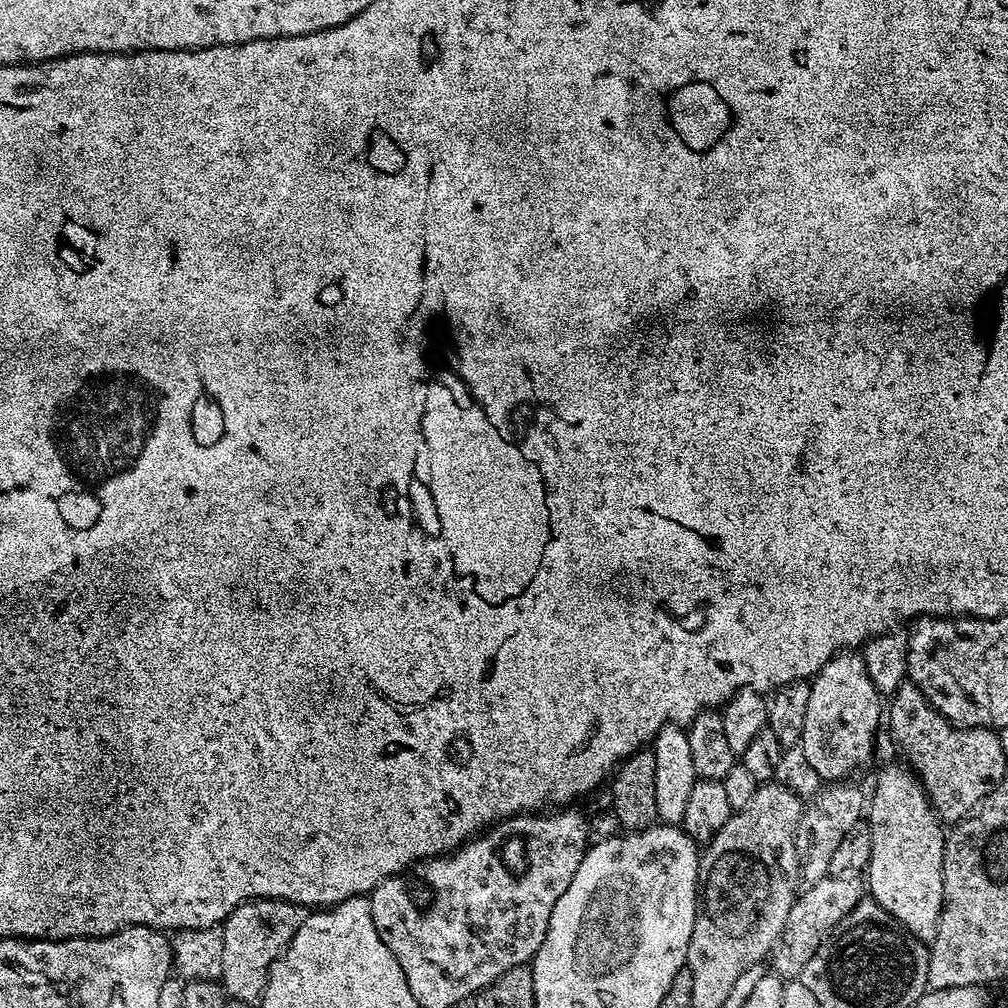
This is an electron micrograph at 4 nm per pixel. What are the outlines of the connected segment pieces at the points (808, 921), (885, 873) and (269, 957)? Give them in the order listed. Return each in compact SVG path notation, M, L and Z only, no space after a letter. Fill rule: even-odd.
M829 874L823 876L818 882L807 885L797 895L790 914L786 914L786 926L778 938L776 947L770 953L771 971L781 980L787 982L797 979L802 974L806 962L810 962L810 958L814 958L814 954L825 936L833 928L839 926L842 918L846 918L846 914L850 914L850 910L858 907L862 899L862 893L860 893L862 884L861 881L859 884L856 880L859 879L848 874Z
M903 763L888 764L876 776L876 789L866 804L866 821L872 832L872 849L868 859L866 888L871 899L881 904L910 934L930 942L938 934L940 911L944 905L944 841L942 821L928 801L928 795L915 775Z
M247 900L224 919L222 934L222 974L219 981L231 999L259 1005L270 974L270 966L284 953L298 934L306 909L302 904L285 900Z

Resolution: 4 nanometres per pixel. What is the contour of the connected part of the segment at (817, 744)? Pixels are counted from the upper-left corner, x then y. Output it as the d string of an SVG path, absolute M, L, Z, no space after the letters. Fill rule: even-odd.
M845 650L834 657L811 681L810 702L806 702L806 718L798 746L806 754L810 766L818 770L821 781L843 781L851 777L872 756L872 747L876 744L876 727L882 724L882 697L877 692L870 674L866 674L863 655L852 650Z

